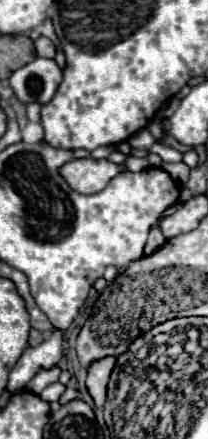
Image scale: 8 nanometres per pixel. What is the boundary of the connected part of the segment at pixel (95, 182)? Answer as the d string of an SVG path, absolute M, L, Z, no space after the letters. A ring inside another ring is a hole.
M72 159L60 167L60 175L66 179L66 183L84 195L98 193L110 183L114 175L120 171L126 171L122 165L110 163L108 159Z

